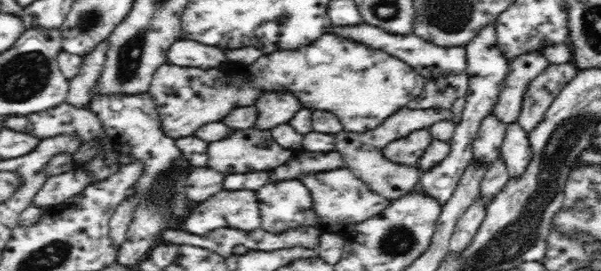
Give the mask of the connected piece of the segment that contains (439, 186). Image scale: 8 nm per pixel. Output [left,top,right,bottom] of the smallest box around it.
[411,22,510,206]

